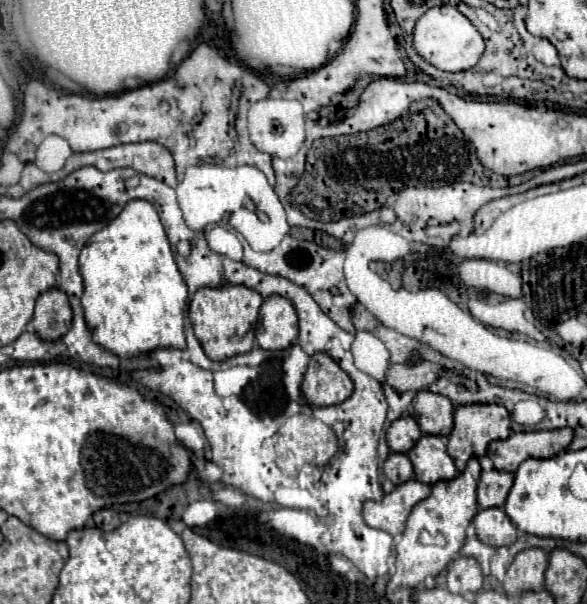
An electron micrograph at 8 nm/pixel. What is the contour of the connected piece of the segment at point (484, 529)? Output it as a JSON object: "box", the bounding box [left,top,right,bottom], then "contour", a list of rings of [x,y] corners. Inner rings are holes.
{"box":[474,508,518,546],"contour":[[[502,508],[478,510],[474,516],[476,536],[490,546],[510,546],[518,538],[518,530]]]}

